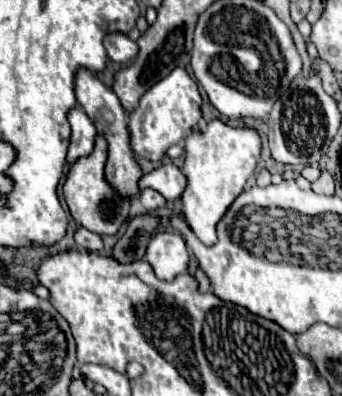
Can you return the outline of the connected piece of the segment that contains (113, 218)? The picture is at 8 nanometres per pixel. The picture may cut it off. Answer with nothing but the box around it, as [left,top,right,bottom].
[63,134,131,234]

